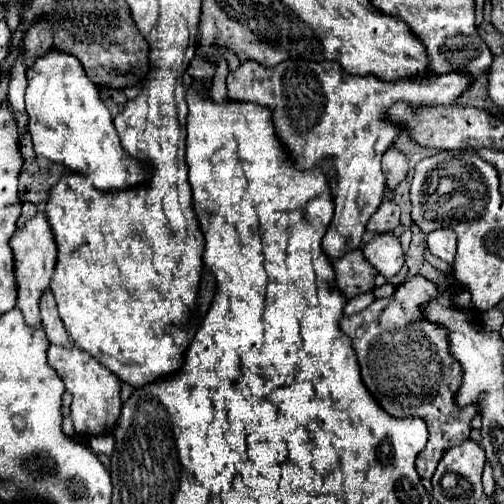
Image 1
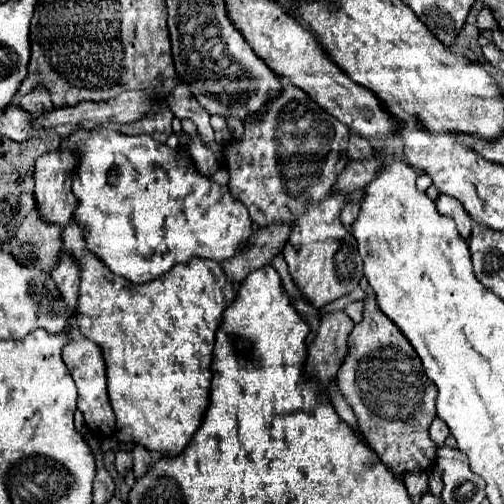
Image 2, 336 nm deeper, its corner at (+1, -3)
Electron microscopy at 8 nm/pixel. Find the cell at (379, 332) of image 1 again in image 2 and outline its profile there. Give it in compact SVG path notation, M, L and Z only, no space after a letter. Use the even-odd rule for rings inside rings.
M367 289L363 321L353 327L347 347L349 351L337 373L337 383L345 401L353 407L369 445L397 475L431 469L435 465L437 447L429 439L429 425L435 419L437 387L425 375L423 363L413 345L377 307L371 289Z

